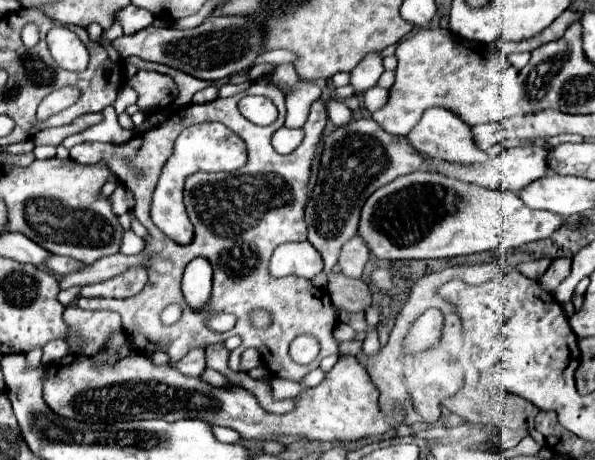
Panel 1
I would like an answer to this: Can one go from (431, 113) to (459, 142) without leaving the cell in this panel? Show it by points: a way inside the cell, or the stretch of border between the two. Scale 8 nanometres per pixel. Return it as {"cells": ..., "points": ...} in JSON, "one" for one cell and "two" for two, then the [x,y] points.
{"cells":"one","points":[[447,131]]}

